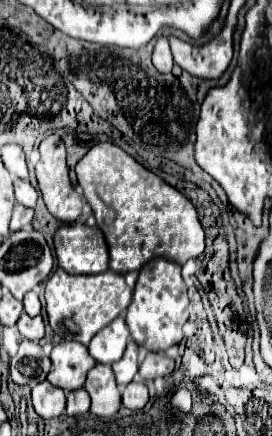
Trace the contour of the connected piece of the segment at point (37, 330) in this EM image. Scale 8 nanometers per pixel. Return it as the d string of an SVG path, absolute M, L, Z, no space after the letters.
M22 313L16 325L18 325L18 331L22 333L22 337L26 337L26 339L40 341L44 337L44 321L42 321L42 315L30 317L28 313Z

